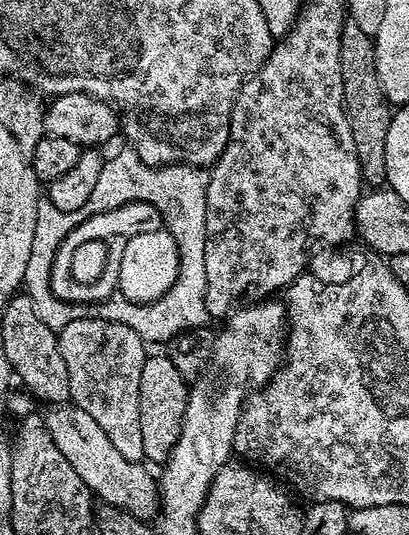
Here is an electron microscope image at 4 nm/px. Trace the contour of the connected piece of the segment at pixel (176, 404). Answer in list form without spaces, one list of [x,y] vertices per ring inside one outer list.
[[[150,353],[139,376],[139,429],[143,431],[143,452],[150,463],[164,464],[168,460],[181,435],[188,403],[187,379],[179,376],[168,353]]]

